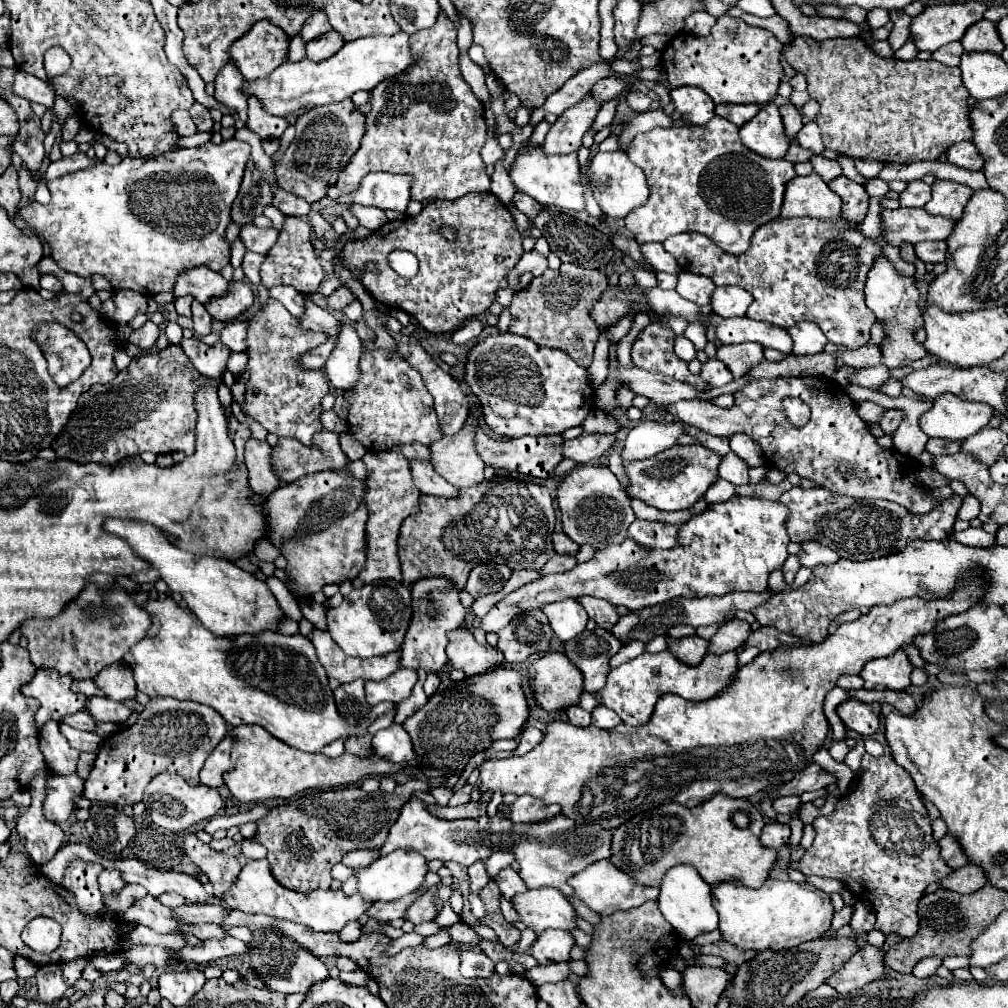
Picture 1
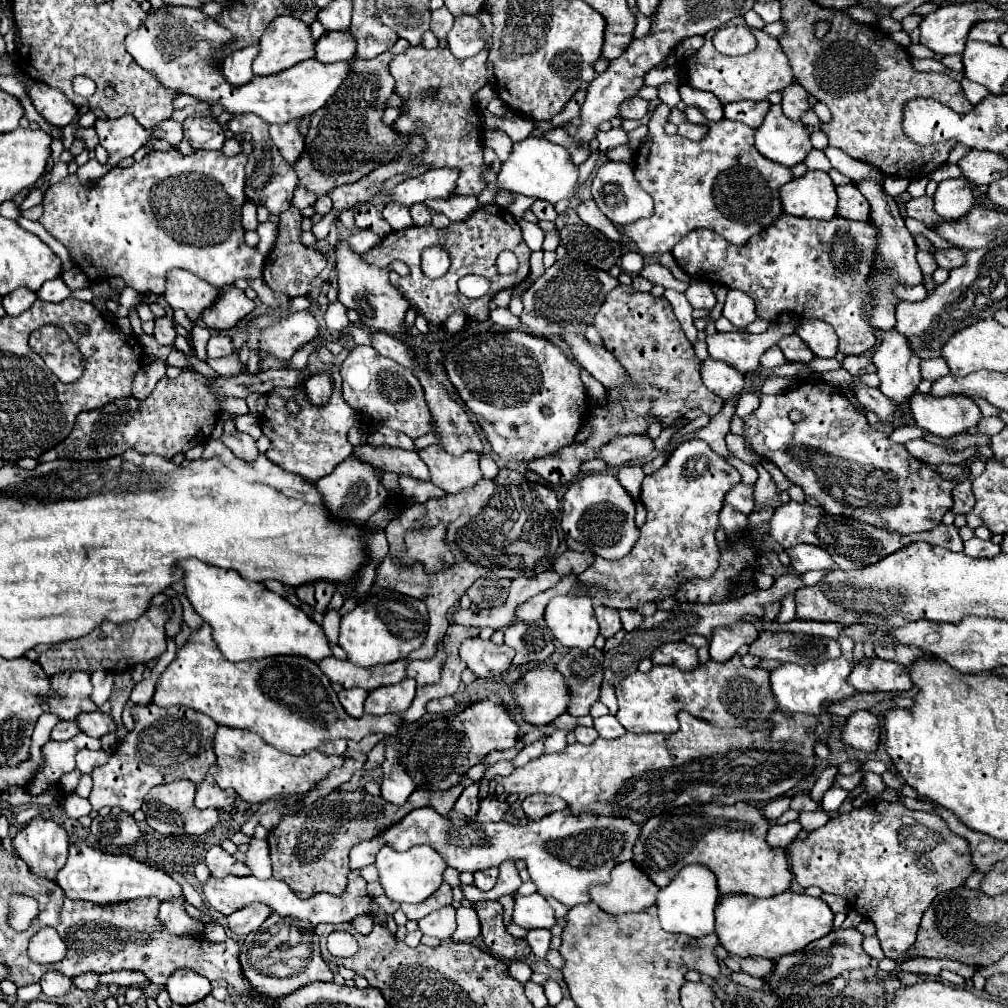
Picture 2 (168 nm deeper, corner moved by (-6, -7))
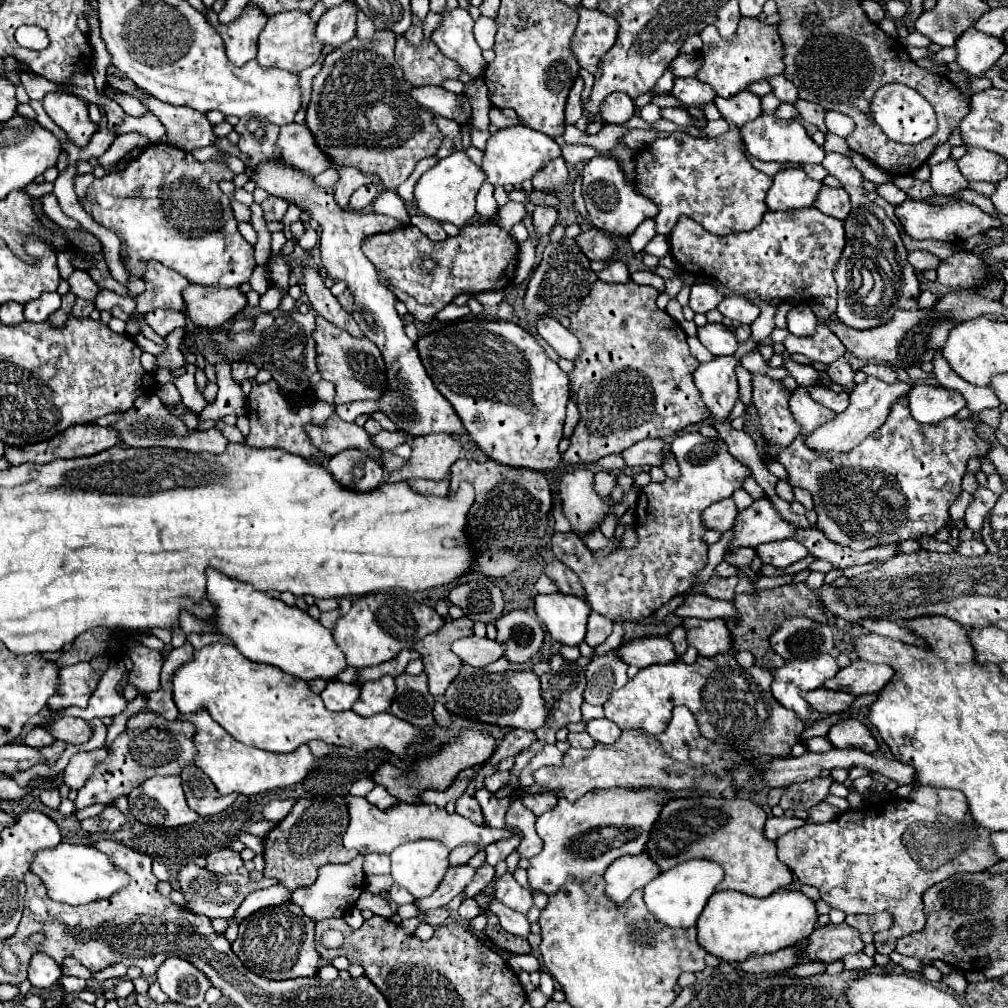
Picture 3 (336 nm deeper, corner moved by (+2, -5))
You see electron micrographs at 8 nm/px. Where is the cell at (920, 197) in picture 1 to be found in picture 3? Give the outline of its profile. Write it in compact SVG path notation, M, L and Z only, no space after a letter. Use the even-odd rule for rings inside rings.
M907 200L895 208L895 216L903 224L905 232L915 240L943 240L943 242L965 242L967 238L981 234L989 228L1001 226L999 220L985 214L981 208L969 202L949 202L945 206L931 206L917 200Z

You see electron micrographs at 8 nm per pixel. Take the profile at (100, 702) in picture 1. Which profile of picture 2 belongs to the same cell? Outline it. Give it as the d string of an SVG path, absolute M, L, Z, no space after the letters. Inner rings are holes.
M99 710L97 712L87 712L87 714L79 714L75 722L77 722L77 726L79 726L79 730L83 734L93 736L93 738L101 738L101 736L105 736L109 732L115 732L115 728L117 728L113 718L103 714L103 712L99 712Z

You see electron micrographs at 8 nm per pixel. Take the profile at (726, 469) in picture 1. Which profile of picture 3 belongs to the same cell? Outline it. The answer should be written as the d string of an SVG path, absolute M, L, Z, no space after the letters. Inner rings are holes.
M733 498L719 500L719 502L711 504L703 512L703 524L705 524L705 528L719 530L719 532L729 530L733 526L735 518L737 518L737 506L735 506L735 500Z

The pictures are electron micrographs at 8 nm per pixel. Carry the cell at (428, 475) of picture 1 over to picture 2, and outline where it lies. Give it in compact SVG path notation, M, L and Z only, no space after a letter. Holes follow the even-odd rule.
M361 444L361 446L355 446L353 456L361 458L363 462L369 462L371 466L375 466L383 472L395 472L395 474L403 474L403 476L413 476L417 480L429 480L429 468L419 458L417 452Z

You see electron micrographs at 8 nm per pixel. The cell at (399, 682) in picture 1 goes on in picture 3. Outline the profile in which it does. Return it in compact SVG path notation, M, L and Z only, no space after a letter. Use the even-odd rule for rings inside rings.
M383 676L375 682L365 682L361 686L361 696L353 704L353 710L359 716L373 716L379 712L387 712L391 708L395 696L395 680L393 676Z

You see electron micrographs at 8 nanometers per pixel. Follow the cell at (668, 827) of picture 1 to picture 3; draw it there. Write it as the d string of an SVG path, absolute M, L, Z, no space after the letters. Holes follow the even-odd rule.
M675 798L667 802L651 830L645 852L661 872L691 858L713 860L723 866L725 878L717 890L737 890L749 896L769 896L793 880L791 870L779 862L775 842L763 836L767 814L763 808L743 798Z

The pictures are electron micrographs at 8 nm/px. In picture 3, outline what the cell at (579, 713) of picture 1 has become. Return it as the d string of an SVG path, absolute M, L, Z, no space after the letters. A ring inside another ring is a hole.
M569 732L567 742L569 742L571 746L575 746L575 748L591 748L591 746L595 746L595 740L593 740L587 732L579 732L579 734Z

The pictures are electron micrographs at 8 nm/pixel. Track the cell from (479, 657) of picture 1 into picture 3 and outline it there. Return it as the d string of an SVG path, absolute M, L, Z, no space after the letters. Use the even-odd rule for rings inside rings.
M467 636L453 642L451 650L469 666L487 666L503 656L503 646L497 640Z

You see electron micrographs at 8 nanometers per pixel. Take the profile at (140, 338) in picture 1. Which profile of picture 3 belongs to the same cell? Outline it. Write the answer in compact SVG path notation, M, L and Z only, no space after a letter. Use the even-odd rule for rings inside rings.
M153 310L145 314L145 322L159 334L159 336L167 336L169 332L173 332L179 326L185 326L185 314L175 312L175 310Z

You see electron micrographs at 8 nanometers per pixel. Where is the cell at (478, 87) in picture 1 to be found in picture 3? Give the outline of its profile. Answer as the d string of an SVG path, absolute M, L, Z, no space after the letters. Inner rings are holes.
M463 8L443 10L441 24L431 34L431 40L439 46L439 50L461 64L471 76L481 76L485 70L485 60L481 56L481 48L473 36L473 18Z

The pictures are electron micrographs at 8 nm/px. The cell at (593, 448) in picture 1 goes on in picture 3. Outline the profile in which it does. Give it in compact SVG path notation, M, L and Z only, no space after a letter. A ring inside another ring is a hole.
M639 440L635 446L623 450L625 466L661 466L663 460L663 440Z

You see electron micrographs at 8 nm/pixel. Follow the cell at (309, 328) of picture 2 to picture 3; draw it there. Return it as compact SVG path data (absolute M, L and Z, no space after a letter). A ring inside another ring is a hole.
M233 362L231 370L233 370L233 372L231 372L231 374L233 374L233 380L235 380L235 382L243 382L243 380L247 380L247 378L253 378L259 368L257 368L257 366L251 366L251 362Z

